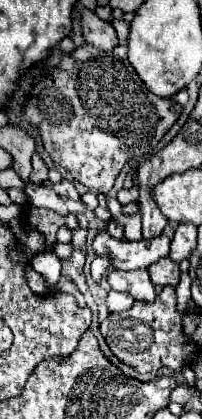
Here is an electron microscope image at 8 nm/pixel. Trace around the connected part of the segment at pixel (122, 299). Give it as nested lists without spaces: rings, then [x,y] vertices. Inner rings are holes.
[[[111,290],[109,296],[107,296],[107,308],[109,312],[119,312],[119,310],[127,310],[133,306],[133,296],[127,294],[127,292],[115,292]]]

